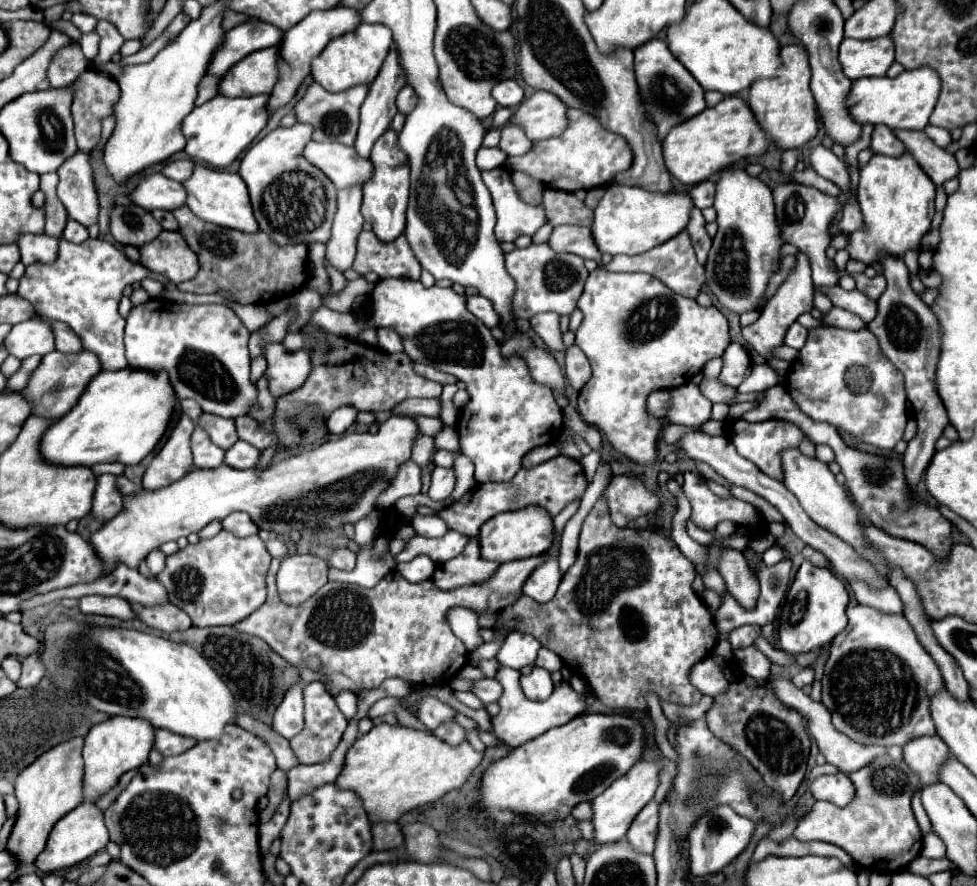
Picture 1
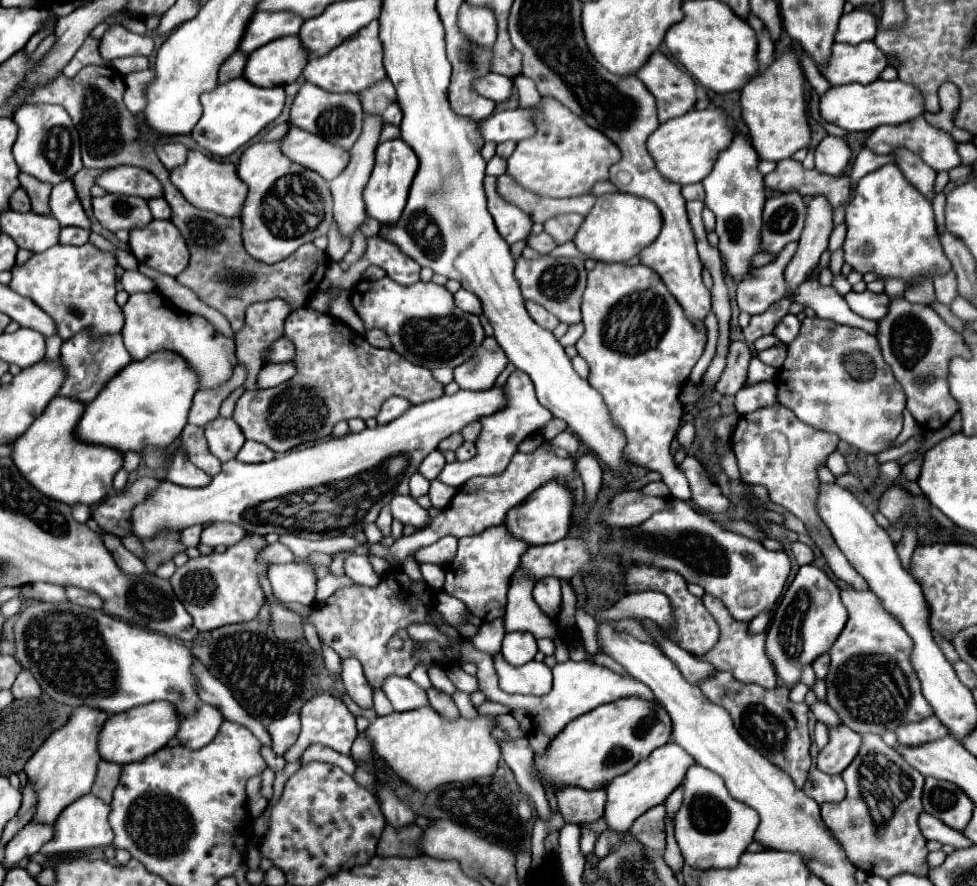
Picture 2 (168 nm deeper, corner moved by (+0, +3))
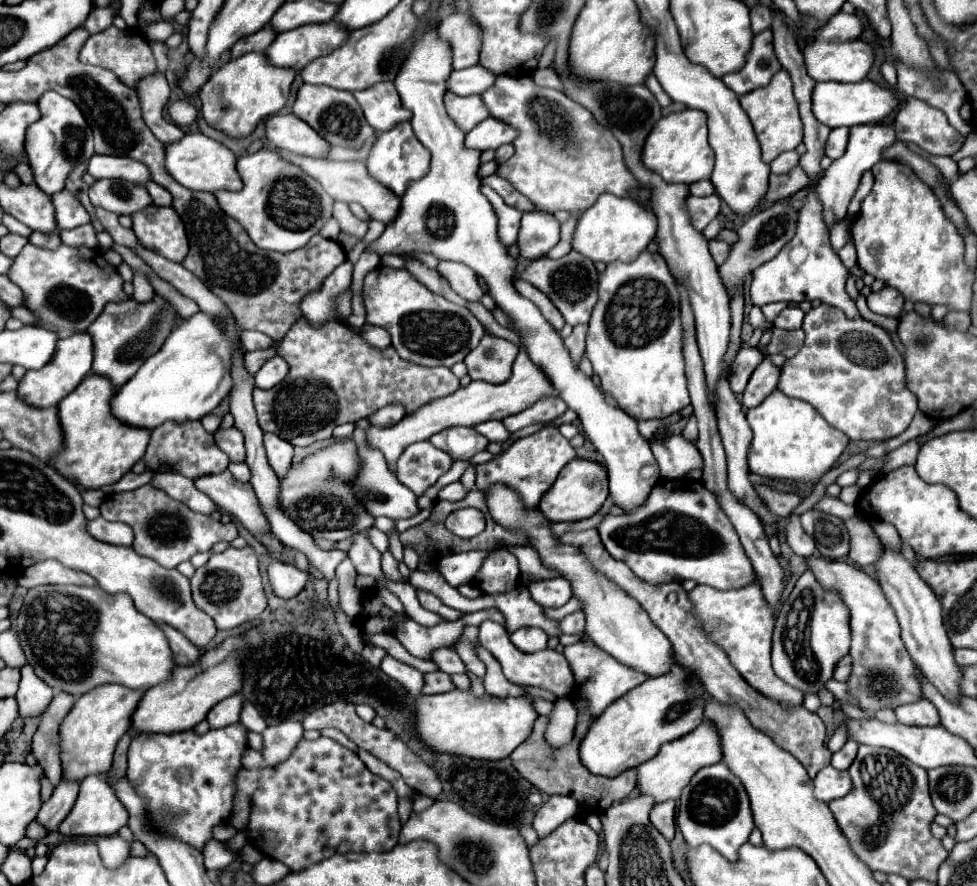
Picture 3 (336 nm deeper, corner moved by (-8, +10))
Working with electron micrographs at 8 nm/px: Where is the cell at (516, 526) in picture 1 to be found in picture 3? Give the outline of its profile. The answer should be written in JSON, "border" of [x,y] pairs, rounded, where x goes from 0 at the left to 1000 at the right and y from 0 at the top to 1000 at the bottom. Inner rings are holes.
{"border":[[[588,517],[585,521],[581,521],[575,528],[575,533],[571,535],[571,542],[559,555],[559,560],[555,560],[551,573],[555,573],[557,582],[561,582],[561,587],[565,587],[565,589],[590,589],[590,587],[598,587],[598,585],[608,582],[618,571],[620,562],[622,562],[620,528],[608,519]]]}

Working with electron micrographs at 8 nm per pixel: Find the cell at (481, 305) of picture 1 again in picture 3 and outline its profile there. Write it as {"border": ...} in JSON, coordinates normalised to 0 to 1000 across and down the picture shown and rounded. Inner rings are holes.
{"border":[[[450,293],[446,305],[461,318],[463,327],[469,334],[473,334],[481,341],[489,341],[495,334],[495,327],[489,318],[487,307],[475,298],[471,298],[471,296],[463,296],[463,298],[456,298],[456,296],[459,293]]]}

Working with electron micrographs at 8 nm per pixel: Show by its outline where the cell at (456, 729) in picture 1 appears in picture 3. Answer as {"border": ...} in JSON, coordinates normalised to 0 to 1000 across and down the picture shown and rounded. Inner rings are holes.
{"border":[[[446,756],[446,758],[438,758],[434,761],[434,774],[432,774],[432,783],[450,783],[450,781],[459,781],[463,779],[463,767],[459,761]]]}

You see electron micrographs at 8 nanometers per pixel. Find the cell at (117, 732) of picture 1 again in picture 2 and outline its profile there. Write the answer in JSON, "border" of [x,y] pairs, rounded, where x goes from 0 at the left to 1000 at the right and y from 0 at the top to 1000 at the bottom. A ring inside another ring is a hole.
{"border":[[[151,793],[151,798],[137,798],[135,802],[113,807],[106,821],[102,823],[100,850],[106,859],[117,859],[121,863],[129,863],[135,859],[145,859],[149,852],[166,845],[180,830],[182,812],[180,802],[172,798],[172,793]]]}

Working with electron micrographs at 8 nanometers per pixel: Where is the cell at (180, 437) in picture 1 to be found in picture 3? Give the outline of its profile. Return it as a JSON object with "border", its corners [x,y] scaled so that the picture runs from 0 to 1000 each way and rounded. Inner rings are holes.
{"border":[[[231,530],[231,533],[227,533],[227,535],[209,537],[209,540],[201,542],[201,551],[207,553],[209,558],[213,558],[213,560],[219,564],[221,571],[225,571],[225,573],[229,573],[231,578],[235,578],[237,582],[242,582],[242,585],[250,591],[250,596],[252,596],[256,603],[260,603],[260,605],[272,616],[274,625],[276,625],[280,632],[299,634],[299,632],[291,625],[291,614],[276,600],[276,591],[274,591],[272,582],[270,582],[268,576],[266,576],[266,569],[264,569],[264,564],[262,564],[262,558],[258,555],[258,546],[248,546],[248,544],[240,542],[240,537]]]}

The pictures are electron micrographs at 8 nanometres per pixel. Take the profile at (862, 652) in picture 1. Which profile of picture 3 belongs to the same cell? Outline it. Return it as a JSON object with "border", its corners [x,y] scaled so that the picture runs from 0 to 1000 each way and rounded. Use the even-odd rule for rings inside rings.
{"border":[[[825,630],[827,643],[835,650],[843,666],[854,666],[860,677],[870,688],[870,711],[872,711],[872,763],[868,767],[870,783],[878,788],[880,797],[888,804],[899,799],[919,799],[919,795],[938,792],[944,788],[942,770],[938,767],[938,754],[931,745],[925,725],[921,720],[919,698],[905,675],[901,659],[884,648],[880,641],[866,634],[856,634],[847,630]]]}

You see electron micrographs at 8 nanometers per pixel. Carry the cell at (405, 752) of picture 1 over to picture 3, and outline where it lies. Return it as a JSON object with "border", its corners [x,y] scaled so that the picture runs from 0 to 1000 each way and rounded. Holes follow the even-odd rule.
{"border":[[[465,777],[454,783],[444,786],[428,786],[426,790],[426,826],[436,840],[442,840],[442,844],[450,844],[450,849],[467,849],[471,853],[483,853],[483,856],[497,856],[497,858],[512,858],[522,853],[542,828],[547,822],[551,806],[545,799],[545,792],[540,786],[530,788],[508,788],[508,786],[485,786],[483,779],[471,779]]]}

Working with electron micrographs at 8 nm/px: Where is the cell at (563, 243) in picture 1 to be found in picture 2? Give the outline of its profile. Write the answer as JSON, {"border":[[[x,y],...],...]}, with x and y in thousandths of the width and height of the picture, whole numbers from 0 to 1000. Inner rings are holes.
{"border":[[[555,261],[553,265],[540,265],[540,277],[547,281],[547,283],[551,283],[551,286],[555,286],[555,288],[559,288],[559,286],[563,286],[563,283],[567,283],[569,279],[571,279],[571,274],[567,272],[567,267],[565,265],[561,265],[559,261]]]}

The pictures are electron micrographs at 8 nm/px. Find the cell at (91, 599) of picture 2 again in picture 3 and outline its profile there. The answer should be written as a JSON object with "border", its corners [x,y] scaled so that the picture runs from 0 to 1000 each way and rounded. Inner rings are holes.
{"border":[[[43,632],[23,646],[18,650],[18,659],[23,664],[37,664],[41,659],[78,659],[78,661],[98,661],[98,655],[74,641],[63,639],[59,632]]]}

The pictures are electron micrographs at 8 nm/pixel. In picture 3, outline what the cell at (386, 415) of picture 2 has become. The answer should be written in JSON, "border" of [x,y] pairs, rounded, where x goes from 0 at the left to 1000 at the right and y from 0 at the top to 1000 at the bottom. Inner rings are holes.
{"border":[[[399,456],[395,460],[389,460],[387,465],[379,467],[377,470],[377,476],[379,481],[387,481],[387,483],[397,483],[401,479],[407,479],[409,472],[414,472],[414,460],[411,458],[405,458],[405,456]]]}

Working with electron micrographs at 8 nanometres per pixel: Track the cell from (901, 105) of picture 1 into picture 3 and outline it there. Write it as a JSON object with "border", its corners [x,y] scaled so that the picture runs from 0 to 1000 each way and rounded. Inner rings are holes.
{"border":[[[882,90],[876,95],[862,95],[862,93],[837,93],[831,102],[831,126],[837,138],[845,140],[847,144],[860,142],[878,142],[878,140],[895,140],[903,138],[915,122],[919,120],[919,111],[913,102],[901,99],[890,90]]]}

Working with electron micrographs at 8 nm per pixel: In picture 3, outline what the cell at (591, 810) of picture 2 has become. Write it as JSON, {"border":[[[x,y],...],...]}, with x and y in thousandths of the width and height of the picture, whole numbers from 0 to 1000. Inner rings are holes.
{"border":[[[588,788],[588,797],[592,801],[592,813],[590,813],[590,824],[588,824],[585,840],[579,840],[579,842],[573,842],[573,844],[565,844],[559,837],[559,833],[557,833],[557,824],[561,819],[561,810],[559,808],[553,808],[549,813],[549,817],[547,817],[545,831],[536,840],[532,840],[532,844],[528,844],[522,856],[524,856],[526,867],[542,885],[547,885],[553,894],[563,896],[563,898],[565,896],[585,898],[585,901],[590,901],[590,905],[594,910],[598,910],[598,914],[616,916],[616,914],[624,912],[631,903],[635,905],[635,903],[643,901],[649,894],[649,889],[651,889],[651,867],[645,867],[643,871],[637,871],[631,878],[616,878],[616,876],[606,874],[602,867],[598,867],[598,862],[594,860],[594,853],[592,853],[592,842],[594,842],[594,835],[600,831],[604,817],[608,815],[608,808],[602,804],[598,788]]]}

